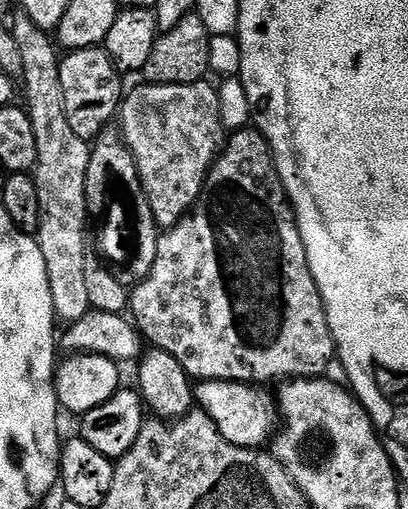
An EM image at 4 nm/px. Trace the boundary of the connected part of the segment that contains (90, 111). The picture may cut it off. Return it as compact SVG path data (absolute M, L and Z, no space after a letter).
M104 47L75 48L68 53L69 57L61 60L61 81L63 82L63 98L65 113L69 125L82 138L97 138L110 127L112 116L118 115L123 104L121 92L122 73L113 63Z

